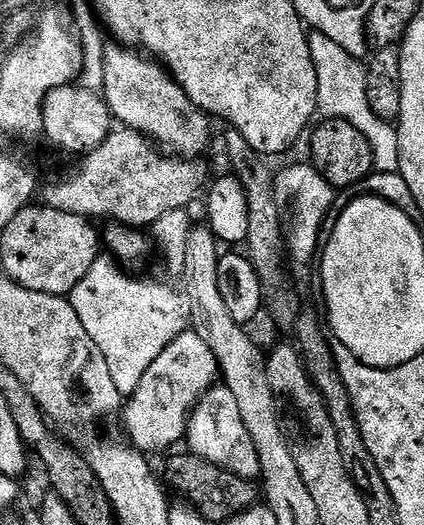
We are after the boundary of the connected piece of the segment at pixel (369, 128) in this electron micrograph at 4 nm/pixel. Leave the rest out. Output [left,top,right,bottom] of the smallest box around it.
[309,31,401,175]

